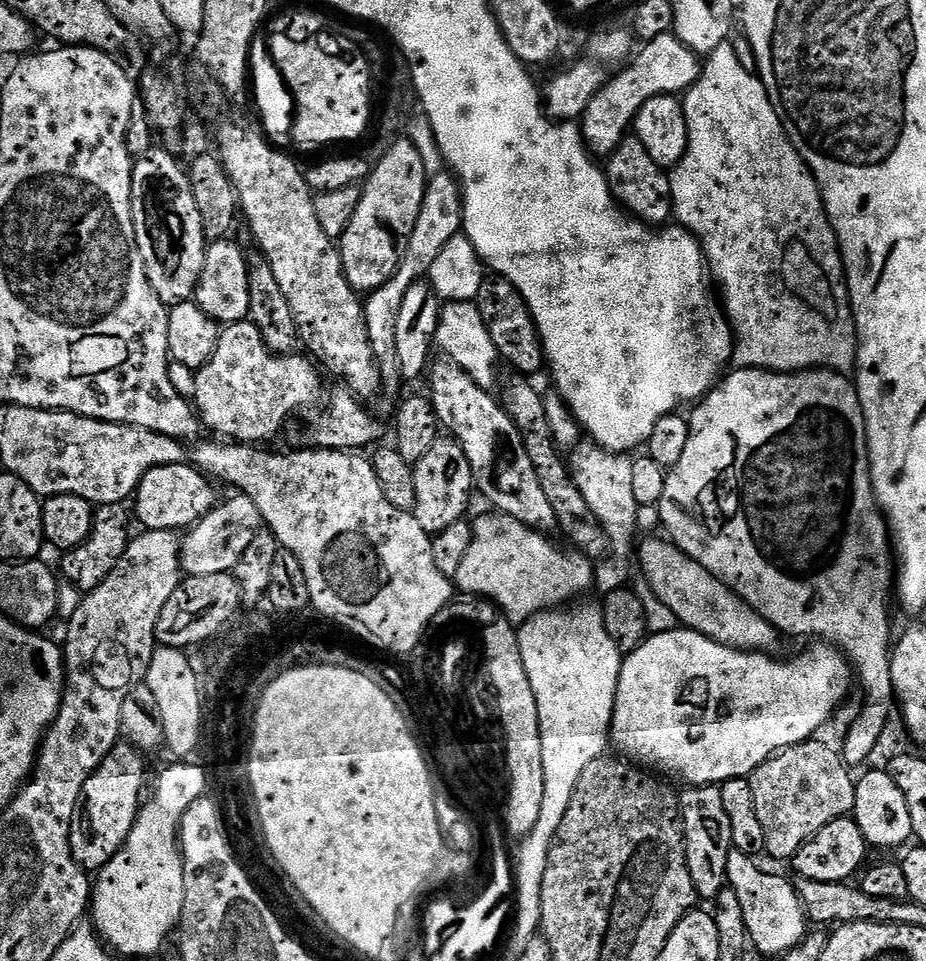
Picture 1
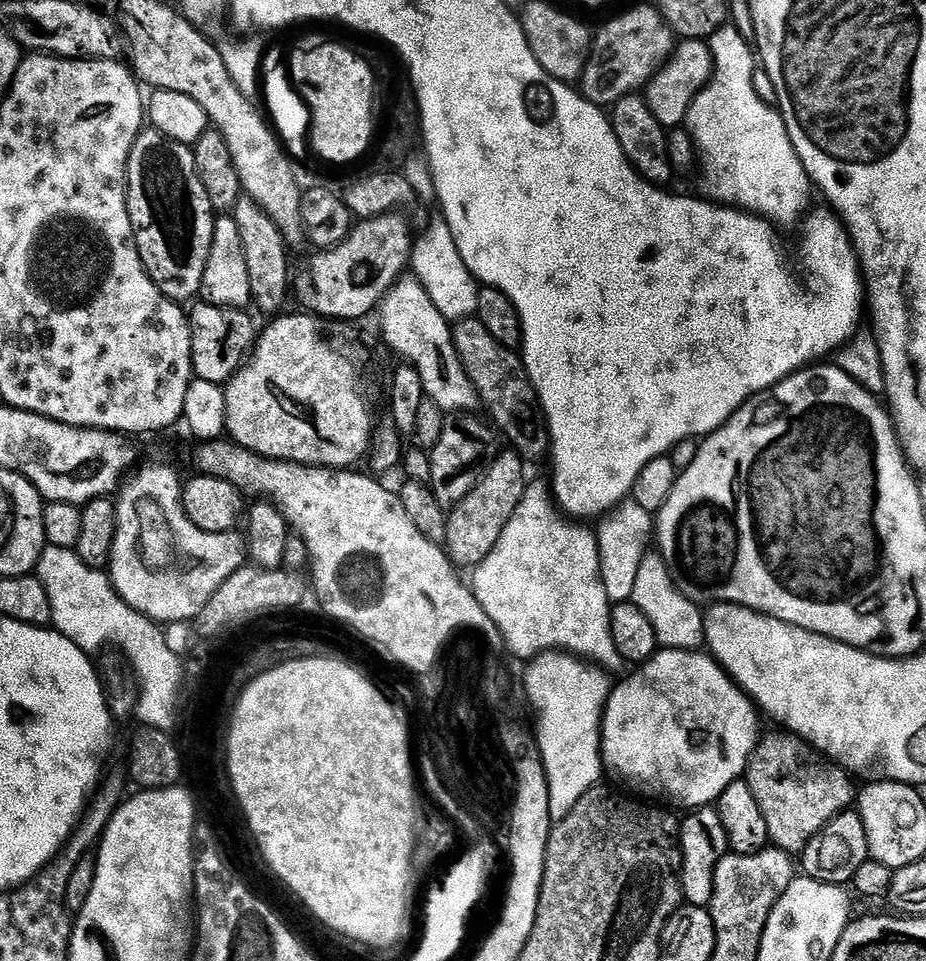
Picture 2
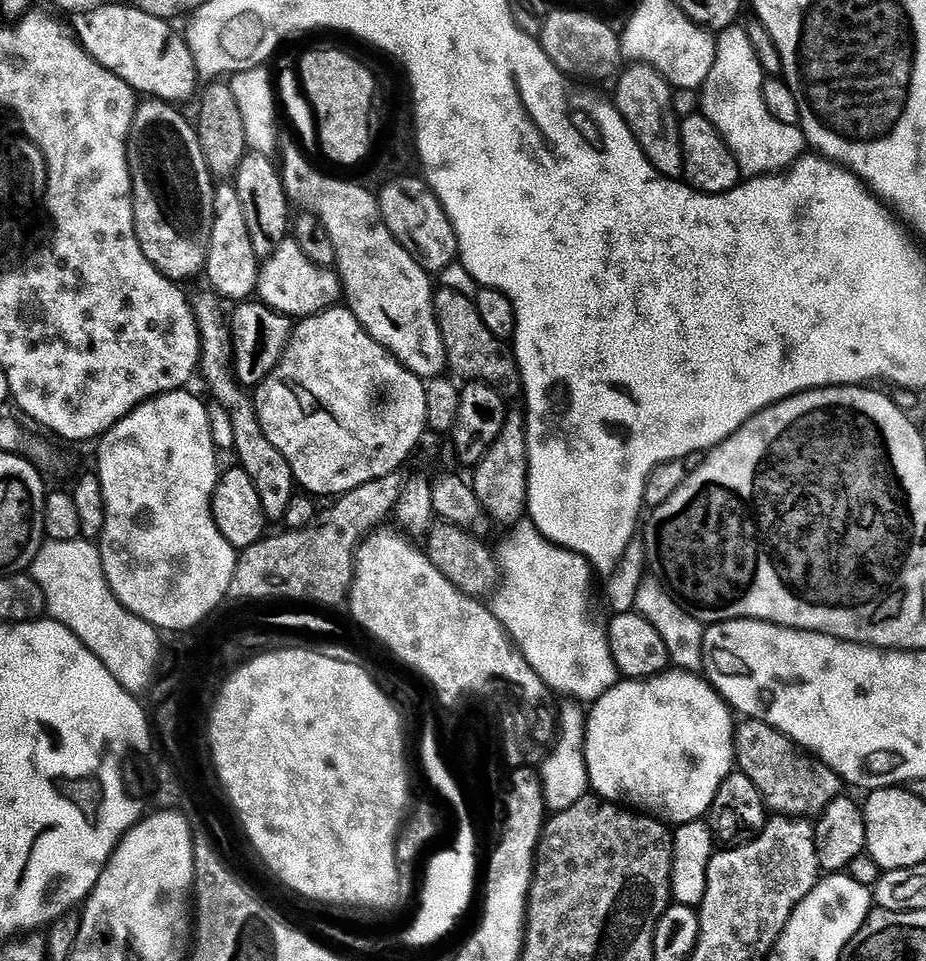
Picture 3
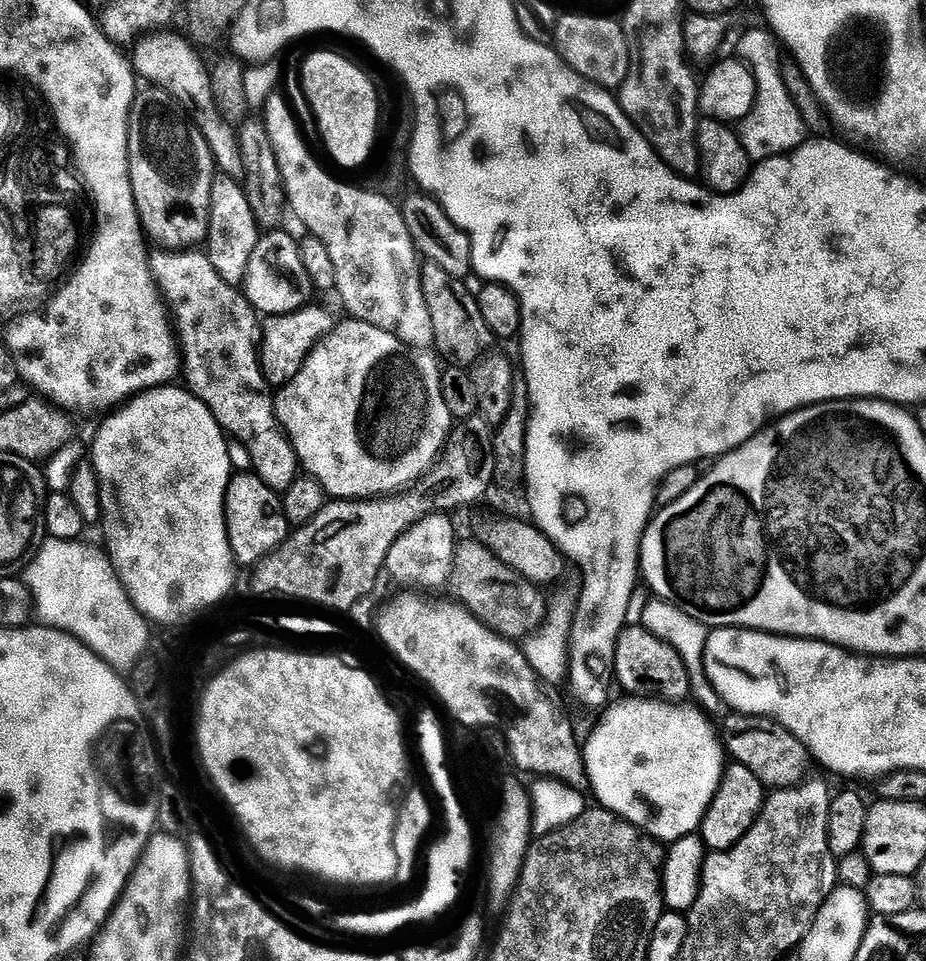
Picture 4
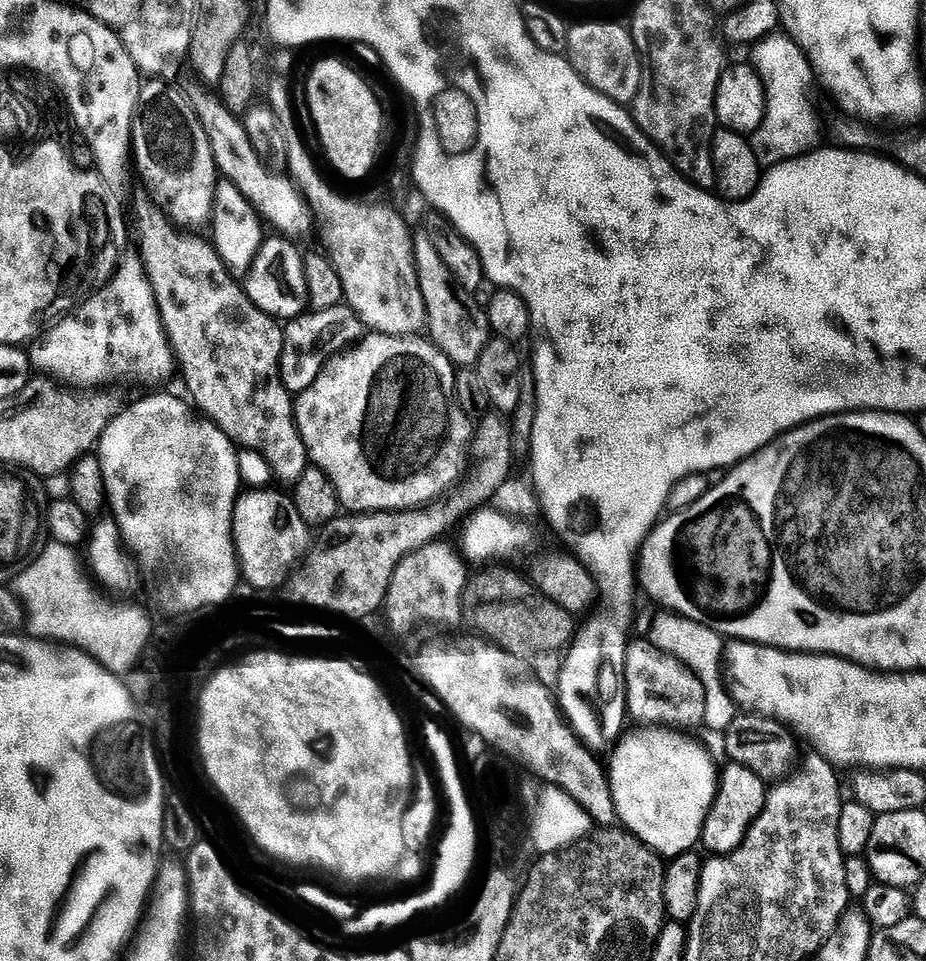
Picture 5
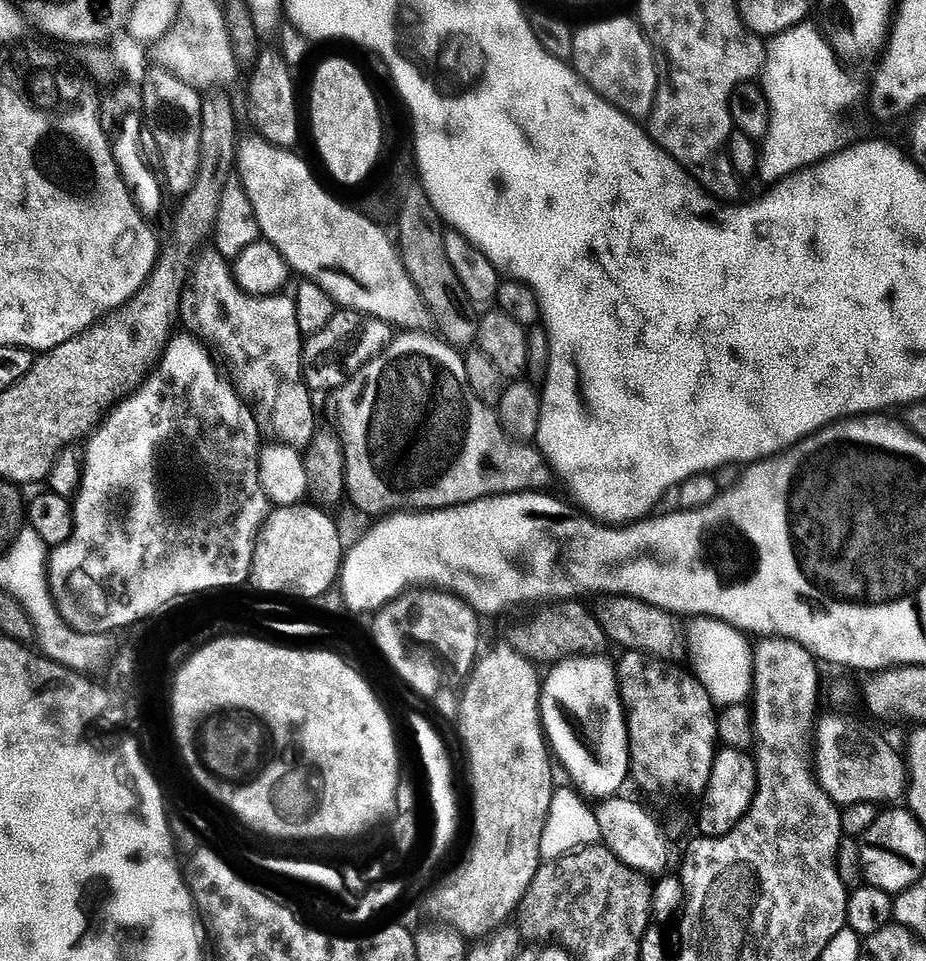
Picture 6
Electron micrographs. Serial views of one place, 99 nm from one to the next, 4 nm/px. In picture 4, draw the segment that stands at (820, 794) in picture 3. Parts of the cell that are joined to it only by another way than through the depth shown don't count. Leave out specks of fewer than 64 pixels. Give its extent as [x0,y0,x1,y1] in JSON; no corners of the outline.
[722,714,809,789]

